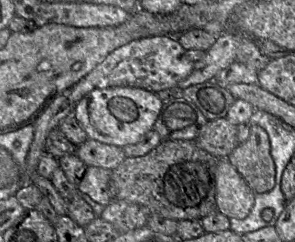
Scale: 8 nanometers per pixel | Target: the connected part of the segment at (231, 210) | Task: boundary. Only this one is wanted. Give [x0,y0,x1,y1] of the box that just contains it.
[215,157,256,218]

